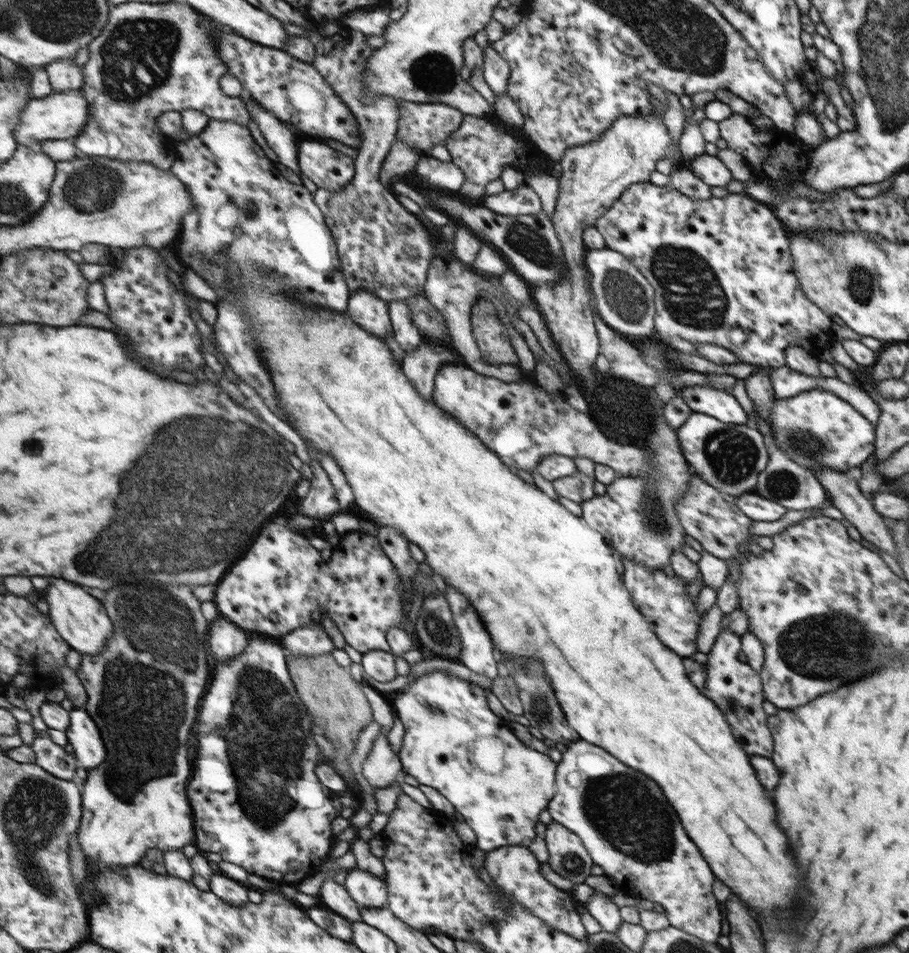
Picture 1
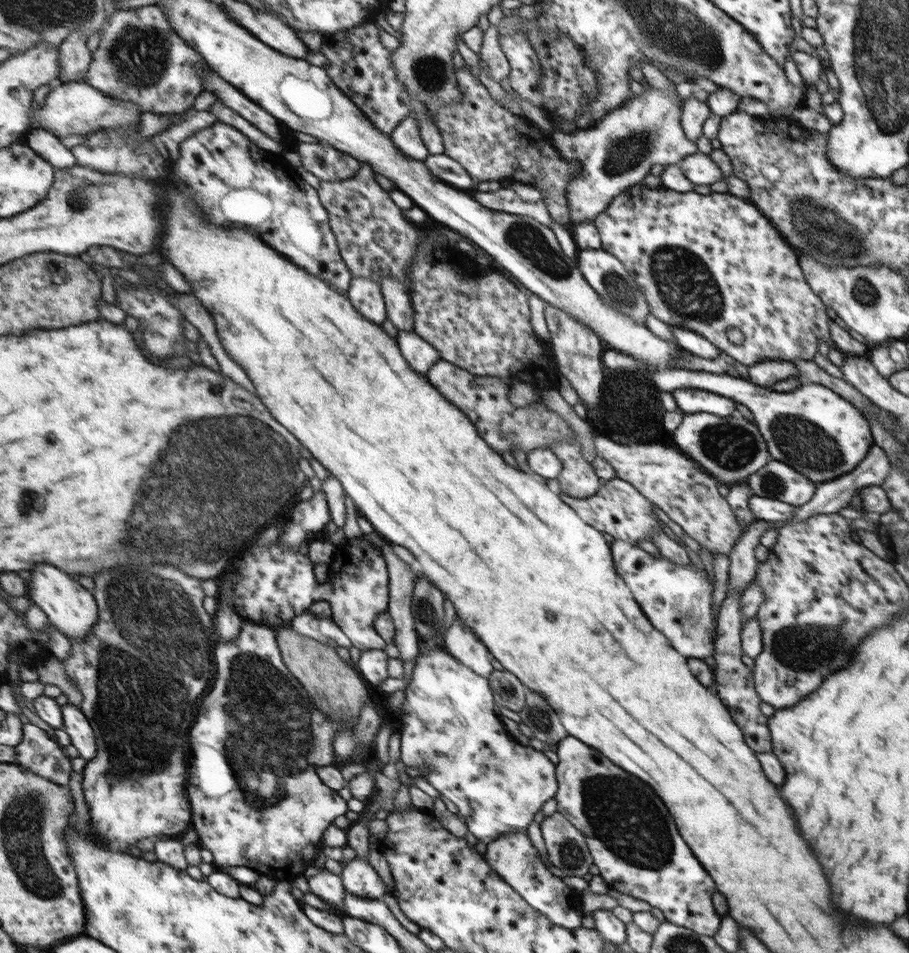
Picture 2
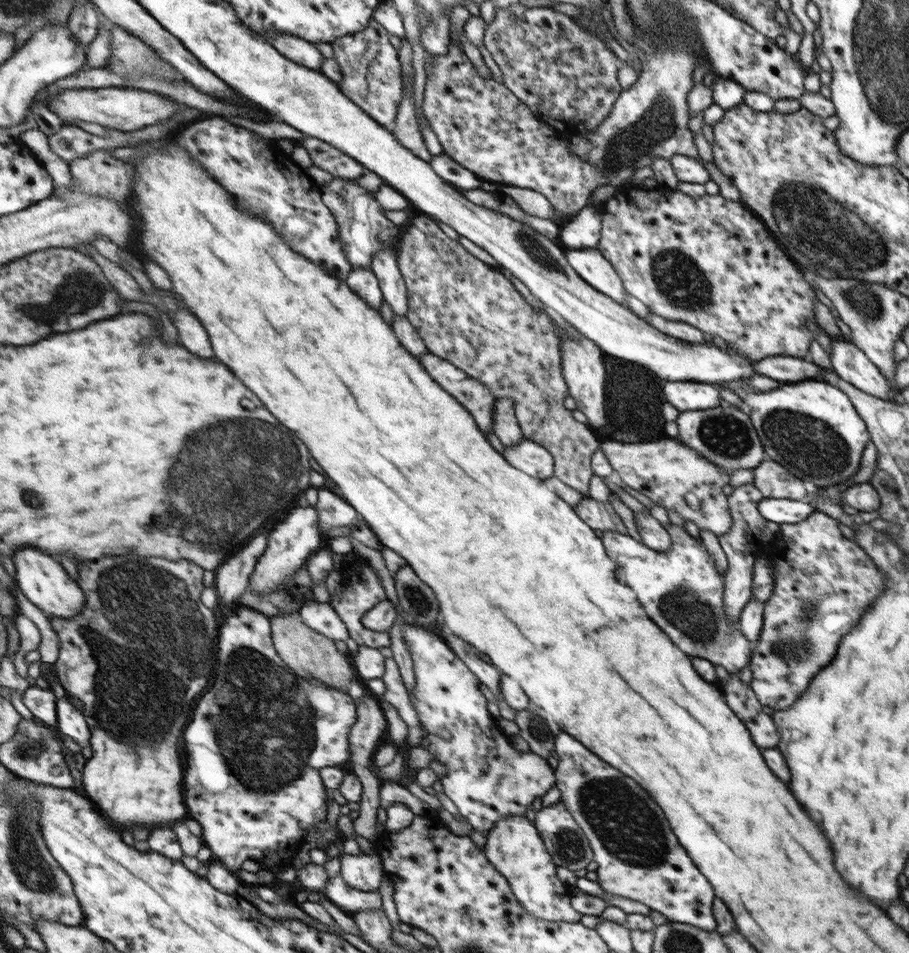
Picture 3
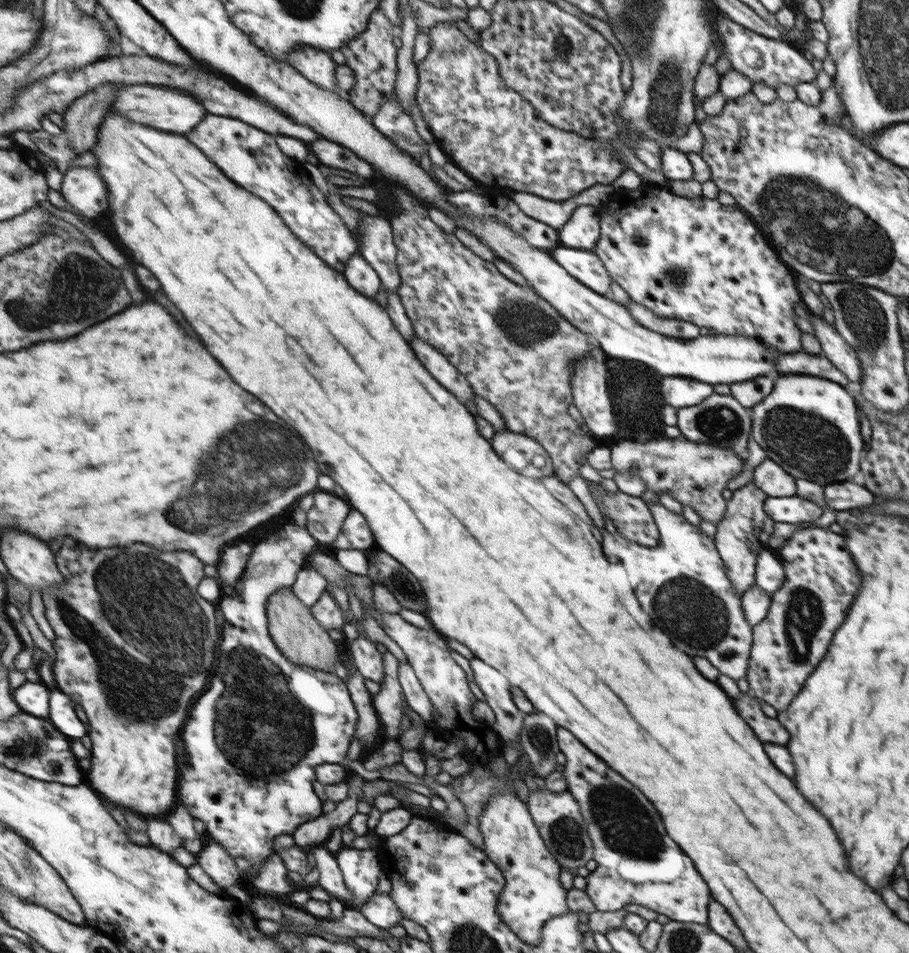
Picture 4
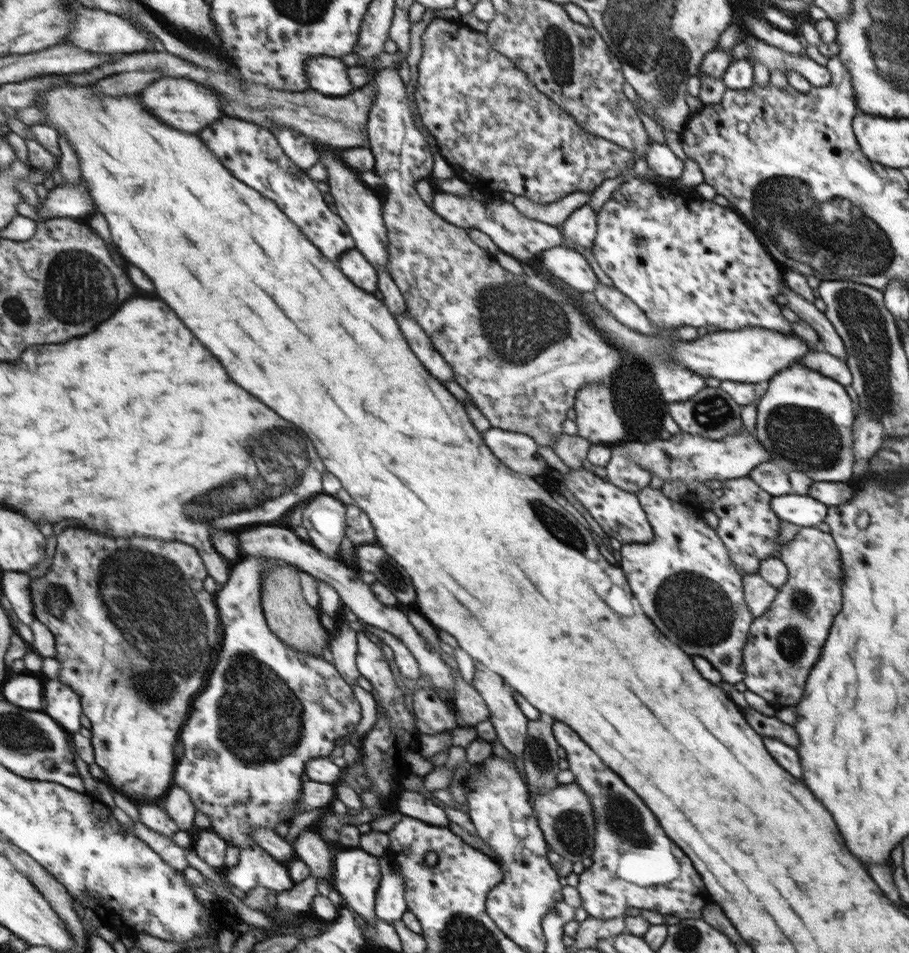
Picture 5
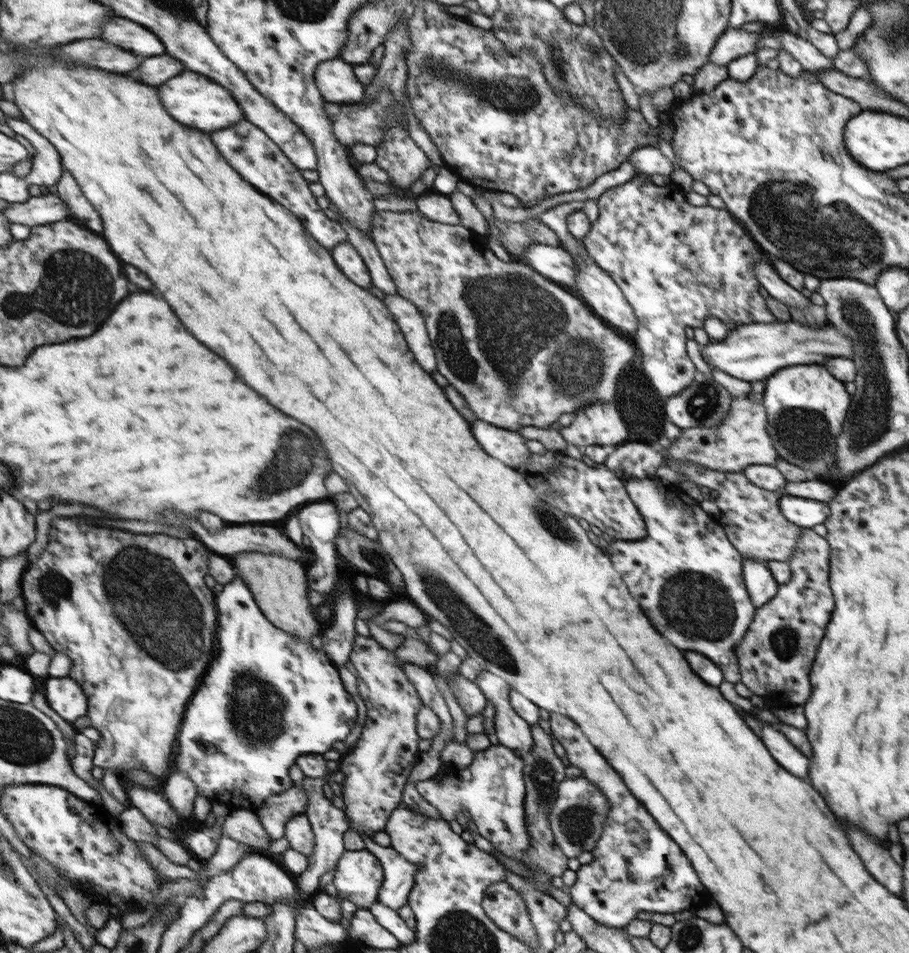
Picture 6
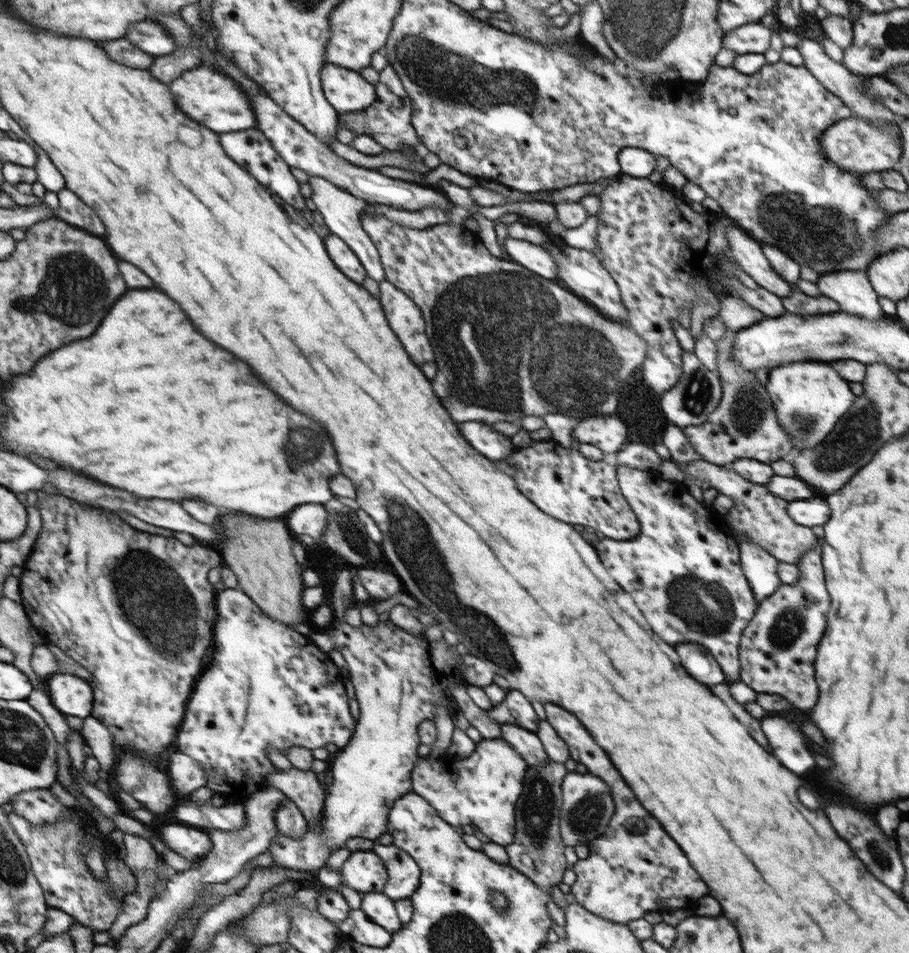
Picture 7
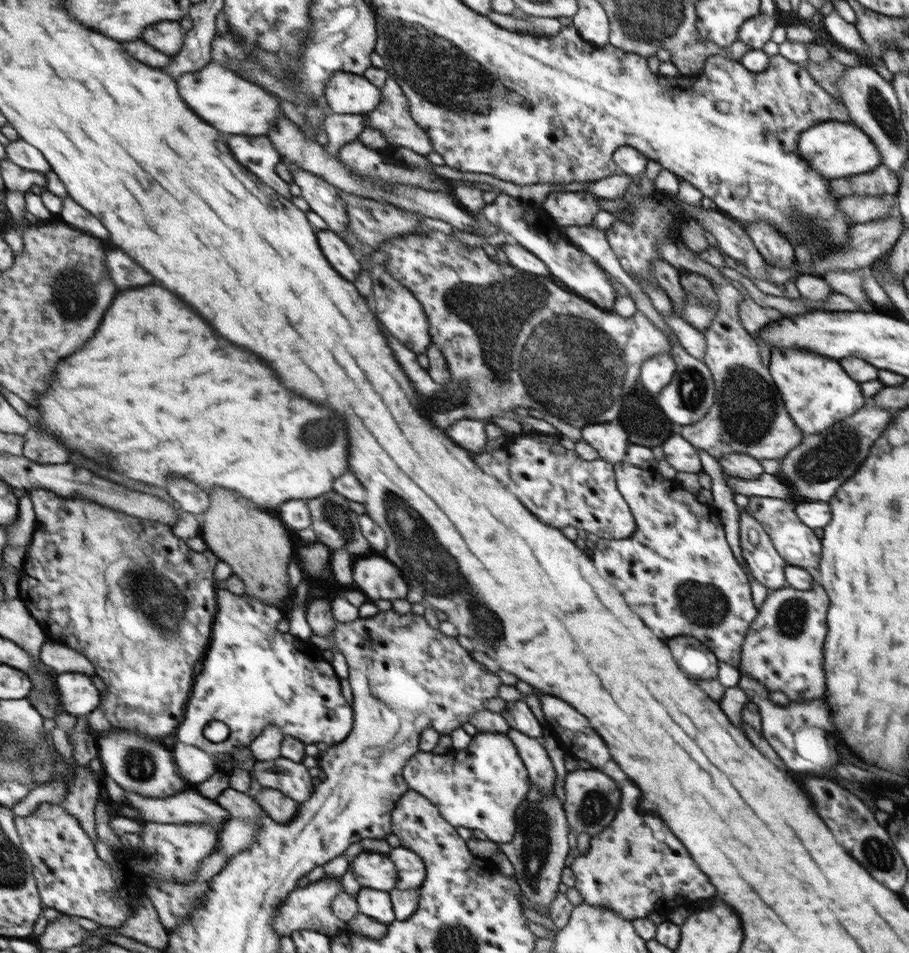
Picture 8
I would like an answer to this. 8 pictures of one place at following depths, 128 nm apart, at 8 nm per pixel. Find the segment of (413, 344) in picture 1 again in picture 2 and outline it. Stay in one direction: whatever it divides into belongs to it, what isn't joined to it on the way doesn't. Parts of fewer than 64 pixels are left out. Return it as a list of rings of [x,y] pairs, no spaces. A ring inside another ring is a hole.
[[[384,278],[381,290],[386,300],[387,318],[390,318],[399,331],[416,331],[415,310],[410,293],[404,290],[402,281],[396,278]]]

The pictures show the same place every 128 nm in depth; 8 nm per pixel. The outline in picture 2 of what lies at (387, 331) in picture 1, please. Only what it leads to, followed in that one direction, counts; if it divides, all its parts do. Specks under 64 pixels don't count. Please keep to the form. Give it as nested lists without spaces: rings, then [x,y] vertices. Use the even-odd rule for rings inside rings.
[[[355,277],[349,294],[356,310],[364,310],[364,316],[370,321],[381,325],[386,320],[386,300],[378,282],[370,278]]]

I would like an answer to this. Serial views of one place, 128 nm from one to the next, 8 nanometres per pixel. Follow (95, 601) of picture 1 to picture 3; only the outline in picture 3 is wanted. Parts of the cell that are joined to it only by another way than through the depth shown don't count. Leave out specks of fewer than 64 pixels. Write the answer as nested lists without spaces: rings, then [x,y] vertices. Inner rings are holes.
[[[26,546],[16,552],[14,563],[17,568],[18,585],[34,604],[42,607],[48,616],[58,616],[69,620],[69,618],[77,616],[82,607],[86,605],[88,594],[84,592],[80,583],[68,574],[68,570],[60,564],[60,560],[56,560],[54,556],[38,550],[38,548]]]

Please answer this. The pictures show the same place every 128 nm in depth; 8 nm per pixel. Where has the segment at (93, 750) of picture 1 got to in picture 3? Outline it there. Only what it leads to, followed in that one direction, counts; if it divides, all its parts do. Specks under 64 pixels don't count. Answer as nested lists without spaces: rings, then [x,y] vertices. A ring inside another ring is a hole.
[[[69,695],[60,698],[58,706],[59,726],[56,729],[60,734],[72,736],[77,743],[82,745],[82,748],[92,746],[93,732],[87,715],[70,702]]]

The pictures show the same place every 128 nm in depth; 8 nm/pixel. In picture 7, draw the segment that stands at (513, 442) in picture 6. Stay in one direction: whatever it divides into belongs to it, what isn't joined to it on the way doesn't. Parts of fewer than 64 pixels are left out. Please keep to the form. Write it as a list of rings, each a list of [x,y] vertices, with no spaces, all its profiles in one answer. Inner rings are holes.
[[[466,421],[460,424],[460,434],[480,450],[486,458],[492,458],[492,461],[499,461],[510,457],[517,448],[512,444],[511,437],[500,432],[496,432],[492,425],[476,421]]]

